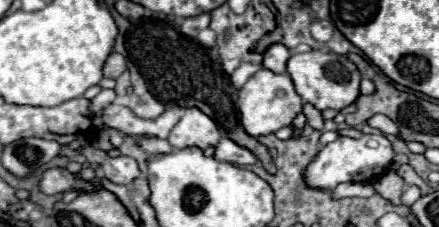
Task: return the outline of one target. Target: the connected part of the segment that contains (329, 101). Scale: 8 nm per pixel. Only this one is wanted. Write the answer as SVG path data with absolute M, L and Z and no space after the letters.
M308 51L308 53L296 53L288 59L288 75L294 81L296 93L302 97L302 101L314 105L318 111L324 109L344 109L350 103L354 103L360 95L360 71L346 55L334 55L334 63L326 59L332 59L332 55L324 55L320 51Z

